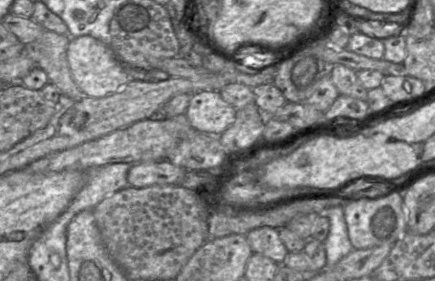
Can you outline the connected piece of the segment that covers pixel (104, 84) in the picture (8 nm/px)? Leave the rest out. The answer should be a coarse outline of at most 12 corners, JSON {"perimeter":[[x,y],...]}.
{"perimeter":[[72,38],[67,60],[84,96],[102,98],[130,81],[112,48]]}

